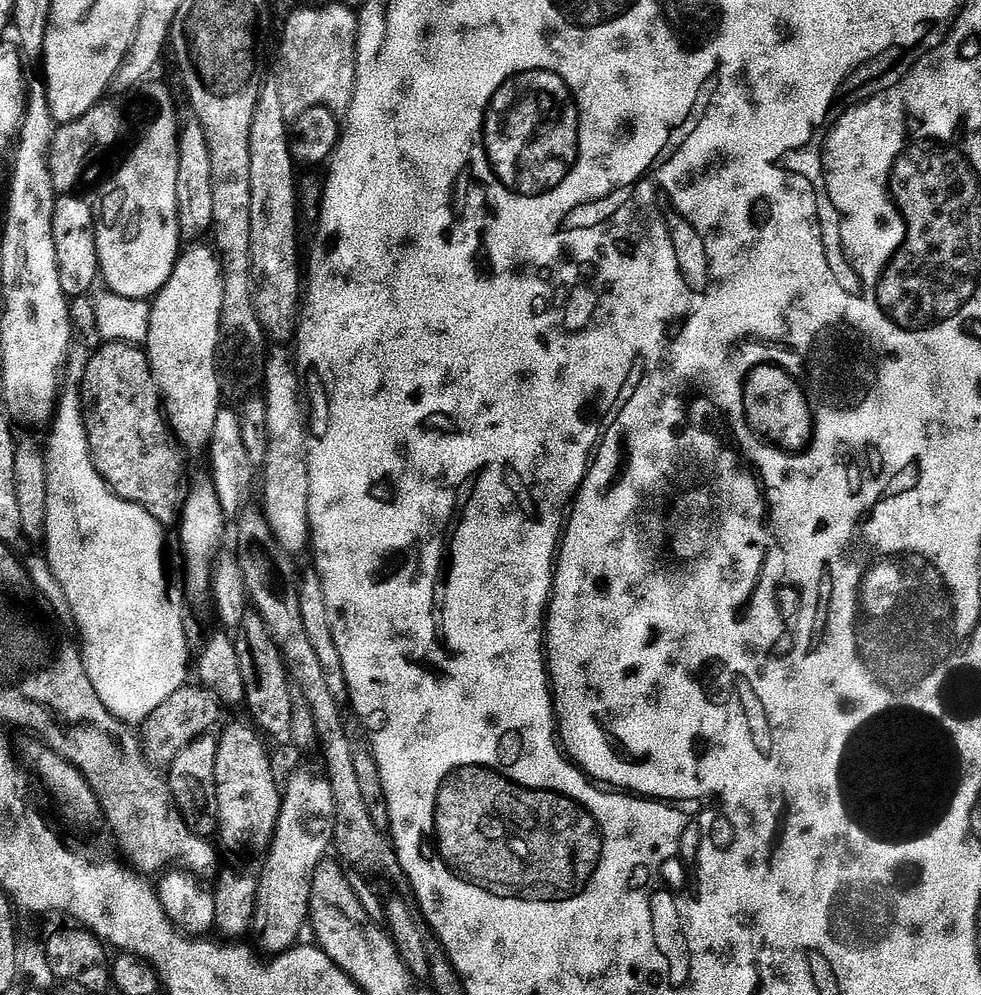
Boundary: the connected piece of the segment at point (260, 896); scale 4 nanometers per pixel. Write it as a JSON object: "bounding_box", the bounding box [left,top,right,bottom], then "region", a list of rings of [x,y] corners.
{"bounding_box":[251,817,333,954],"region":[[[321,817],[312,820],[312,826],[300,828],[300,832],[292,832],[292,828],[284,828],[284,832],[276,832],[272,837],[270,855],[267,857],[268,869],[258,877],[255,889],[255,912],[252,916],[251,931],[260,935],[260,944],[268,954],[291,952],[297,947],[300,931],[305,931],[309,923],[308,903],[312,889],[312,871],[329,851],[333,843],[332,824],[322,822]]]}

